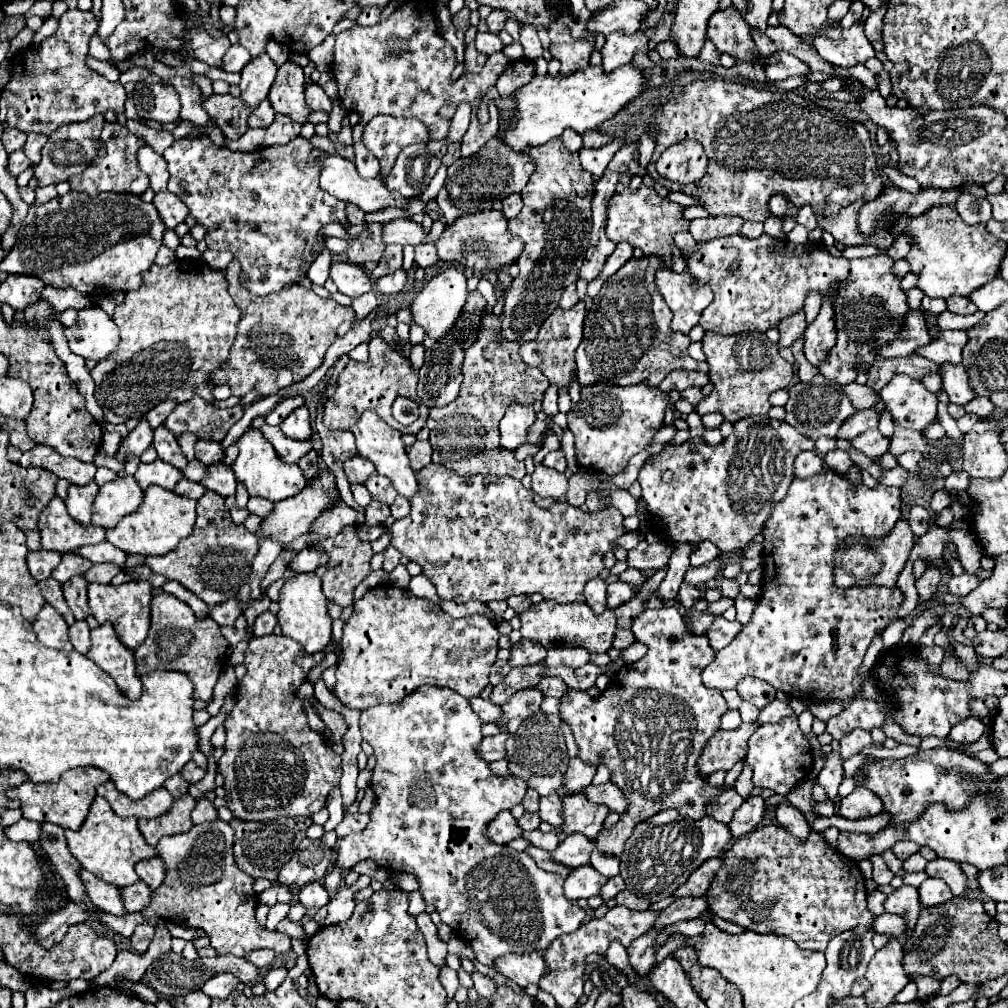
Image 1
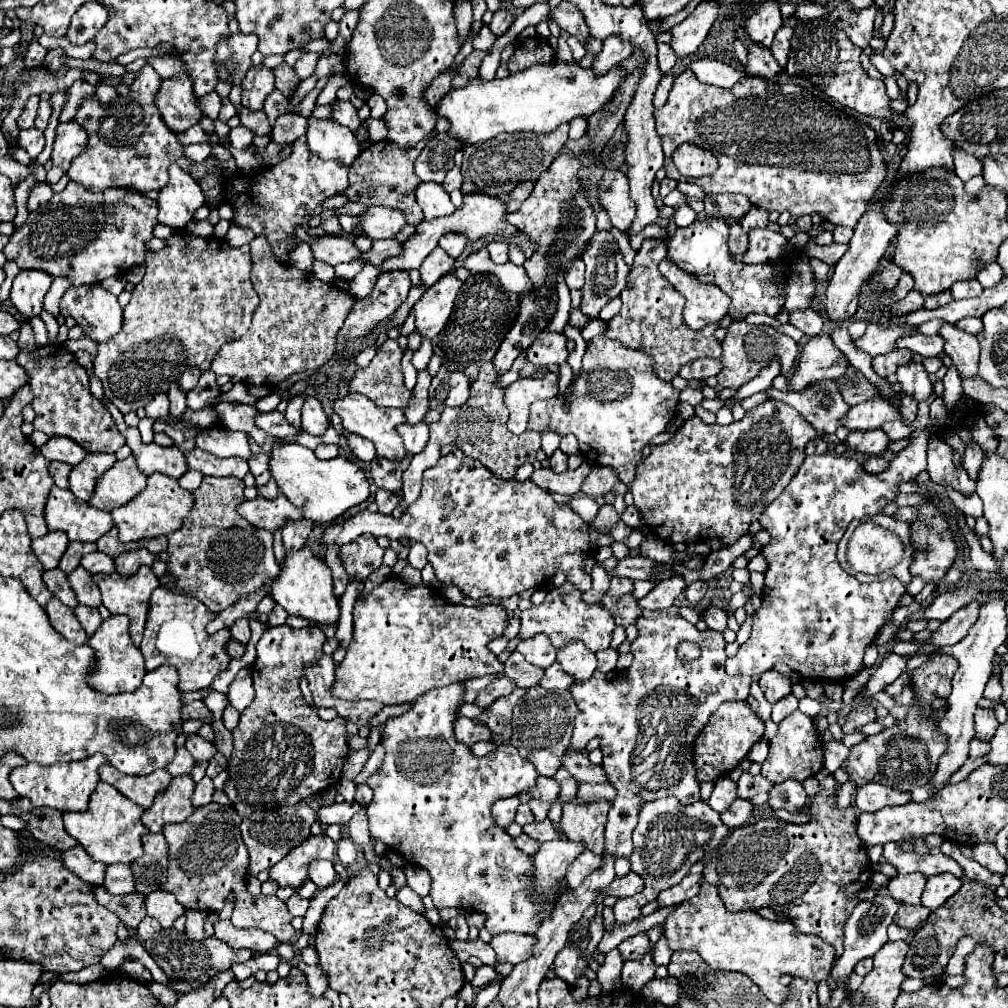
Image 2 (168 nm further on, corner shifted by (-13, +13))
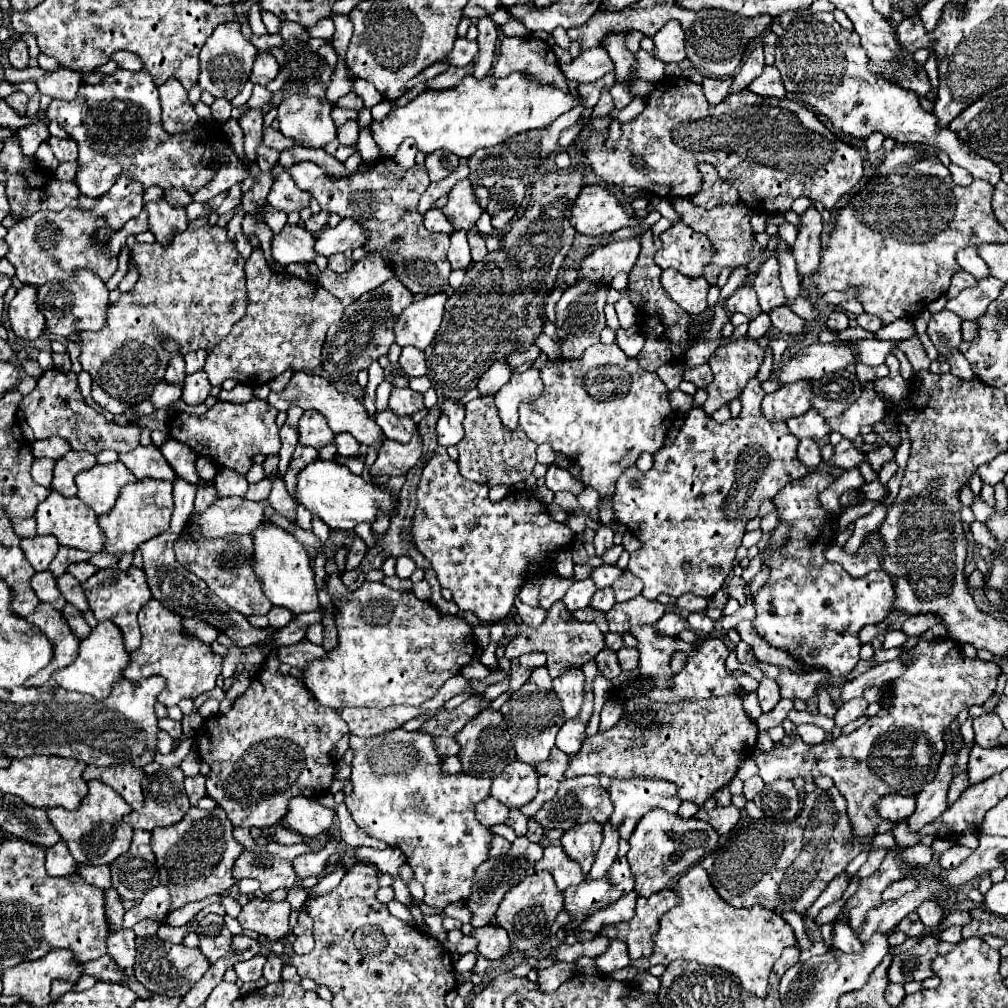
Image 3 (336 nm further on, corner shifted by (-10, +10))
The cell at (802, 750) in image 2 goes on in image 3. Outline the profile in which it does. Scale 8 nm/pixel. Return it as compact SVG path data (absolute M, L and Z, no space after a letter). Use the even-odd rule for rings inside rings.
M947 636L933 640L919 638L915 648L903 650L899 654L899 660L907 666L907 670L887 686L889 692L885 694L889 698L889 710L881 708L879 714L869 718L861 728L857 728L851 734L841 734L837 738L823 740L821 744L815 746L805 744L799 736L795 738L785 736L779 744L775 744L771 752L759 752L757 756L753 756L759 768L759 776L763 778L765 784L771 784L773 780L779 778L793 780L797 776L801 778L815 778L821 774L831 776L835 786L839 786L839 790L847 798L847 816L851 820L853 834L857 838L873 838L875 834L886 833L894 826L893 821L883 819L877 814L875 804L887 794L919 794L923 786L929 784L929 776L937 774L937 762L943 756L943 752L941 754L933 750L929 752L929 726L949 726L959 710L975 704L983 704L995 692L997 678L1001 674L999 664L979 658L967 658L961 652L959 642Z

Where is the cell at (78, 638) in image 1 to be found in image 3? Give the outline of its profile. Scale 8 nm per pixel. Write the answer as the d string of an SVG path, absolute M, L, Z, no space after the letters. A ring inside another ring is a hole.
M67 604L63 610L61 610L61 614L63 614L63 618L67 620L67 624L69 624L69 628L71 628L71 632L77 636L77 638L85 638L89 632L91 632L91 628L87 626L87 622L83 620L83 616L81 616L81 612L79 610L75 610L71 604Z

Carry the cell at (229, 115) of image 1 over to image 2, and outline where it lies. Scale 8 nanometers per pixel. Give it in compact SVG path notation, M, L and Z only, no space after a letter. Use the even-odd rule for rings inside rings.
M242 107L240 113L238 113L238 119L240 119L240 123L242 123L244 127L248 127L254 135L270 135L270 131L272 131L272 127L270 127L264 111L250 111L250 109Z

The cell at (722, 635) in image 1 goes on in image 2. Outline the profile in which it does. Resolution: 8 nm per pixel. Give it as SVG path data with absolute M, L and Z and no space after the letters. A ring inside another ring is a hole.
M708 609L708 611L704 611L704 621L706 621L706 625L710 627L710 629L714 629L714 631L726 631L726 627L728 627L728 613L726 611L722 611L722 609Z

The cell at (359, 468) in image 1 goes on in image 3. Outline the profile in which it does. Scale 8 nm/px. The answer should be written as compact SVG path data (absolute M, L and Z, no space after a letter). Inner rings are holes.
M337 434L335 436L335 444L337 444L337 454L341 456L357 456L361 444L355 442L355 438L351 438L351 434Z

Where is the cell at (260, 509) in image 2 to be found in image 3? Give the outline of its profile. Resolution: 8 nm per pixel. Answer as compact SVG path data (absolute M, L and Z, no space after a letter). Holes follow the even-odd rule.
M219 498L195 522L205 538L221 538L227 534L251 534L263 518L269 502L247 502L245 498Z

